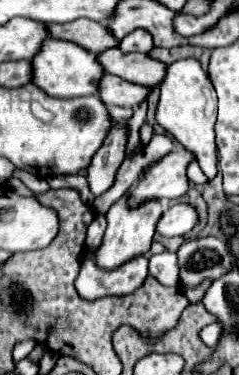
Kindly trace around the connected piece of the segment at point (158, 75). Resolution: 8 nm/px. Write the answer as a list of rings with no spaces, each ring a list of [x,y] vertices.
[[[109,48],[109,52],[99,52],[97,62],[105,68],[107,74],[121,76],[123,80],[129,80],[133,84],[145,84],[147,88],[161,84],[167,70],[163,62],[157,62],[147,54],[139,52],[125,54],[119,48]]]

